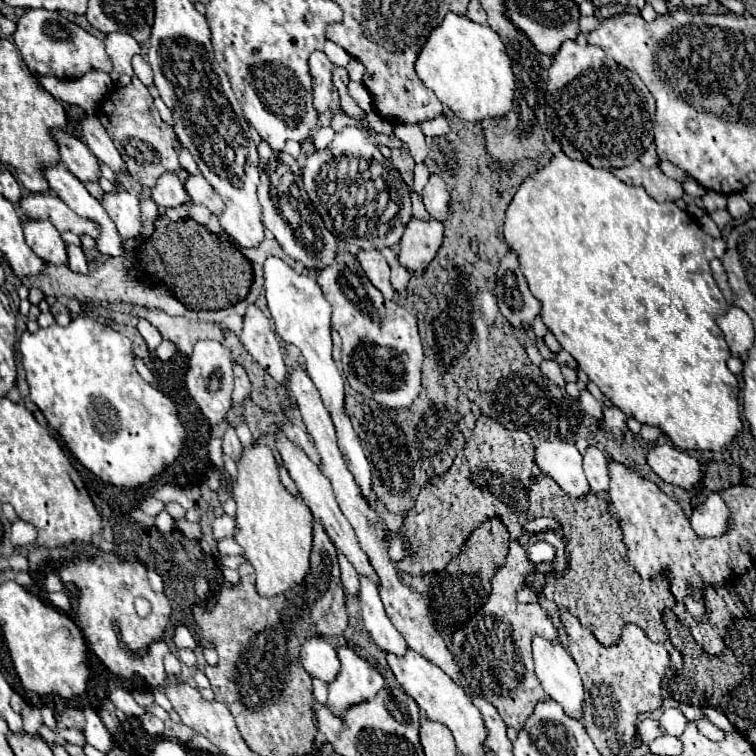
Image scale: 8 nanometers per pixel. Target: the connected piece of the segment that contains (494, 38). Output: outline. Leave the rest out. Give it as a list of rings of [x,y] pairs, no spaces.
[[[447,13],[425,45],[421,47],[415,73],[437,99],[447,105],[463,121],[481,121],[487,117],[503,117],[511,109],[515,93],[515,75],[503,41],[489,25],[473,23],[467,17]]]

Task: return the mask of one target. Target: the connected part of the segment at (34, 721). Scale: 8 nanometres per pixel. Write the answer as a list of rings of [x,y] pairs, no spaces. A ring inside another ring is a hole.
[[[25,705],[21,709],[21,717],[23,717],[23,723],[25,723],[25,731],[29,735],[37,735],[37,729],[43,725],[39,709],[37,707],[31,707],[31,705]]]

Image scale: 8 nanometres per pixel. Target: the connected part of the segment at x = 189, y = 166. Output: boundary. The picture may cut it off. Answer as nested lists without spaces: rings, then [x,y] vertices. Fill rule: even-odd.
[[[178,144],[176,149],[179,153],[179,162],[181,166],[192,175],[198,174],[200,170],[189,151],[187,151],[181,144]]]

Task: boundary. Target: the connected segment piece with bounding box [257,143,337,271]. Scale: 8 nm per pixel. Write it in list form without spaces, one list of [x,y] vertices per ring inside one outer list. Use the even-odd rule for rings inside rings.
[[[267,143],[259,145],[259,203],[263,207],[263,225],[269,229],[275,237],[275,241],[281,245],[281,249],[301,263],[307,269],[325,269],[329,267],[337,257],[337,239],[333,233],[323,225],[319,213],[315,213],[307,193],[303,191],[301,181],[301,167],[295,159],[281,159],[279,153],[275,153]]]

